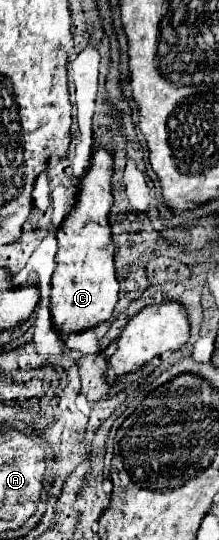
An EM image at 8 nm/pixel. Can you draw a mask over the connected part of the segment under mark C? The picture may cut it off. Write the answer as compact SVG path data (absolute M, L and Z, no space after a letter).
M99 148L93 154L91 166L81 180L83 190L79 194L79 204L73 208L73 212L57 230L59 248L55 256L57 268L51 280L49 312L55 330L61 332L63 336L83 332L111 318L111 312L117 304L119 282L115 278L113 242L111 242L111 228L107 220L109 208L113 204L111 166L113 166L113 156L107 150Z

